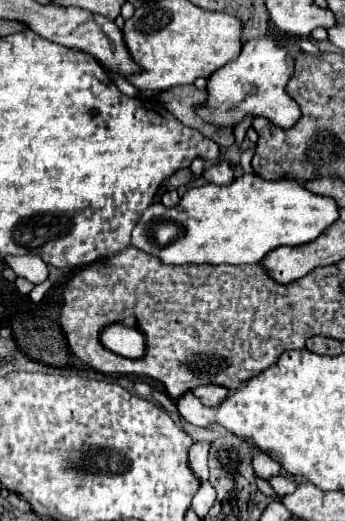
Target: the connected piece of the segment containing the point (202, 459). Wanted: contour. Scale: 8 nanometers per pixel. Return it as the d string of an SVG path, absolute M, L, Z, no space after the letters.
M194 443L194 447L192 447L192 451L188 453L188 459L190 459L190 469L204 469L202 473L206 473L206 469L208 469L208 465L206 465L206 453L208 453L208 449L210 449L210 443Z

